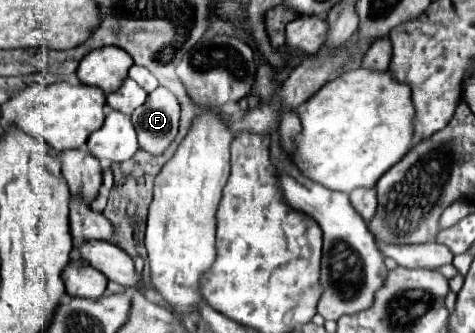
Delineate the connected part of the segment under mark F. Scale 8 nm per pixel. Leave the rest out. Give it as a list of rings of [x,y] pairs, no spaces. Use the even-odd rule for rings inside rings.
[[[156,88],[148,100],[134,110],[132,124],[138,134],[138,144],[150,154],[162,154],[178,134],[180,106],[174,94],[166,88]]]

